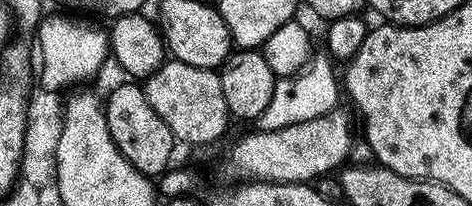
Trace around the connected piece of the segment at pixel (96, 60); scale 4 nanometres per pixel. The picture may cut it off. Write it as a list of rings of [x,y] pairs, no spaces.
[[[44,16],[40,20],[37,30],[39,36],[39,49],[37,45],[37,53],[43,56],[43,81],[42,84],[46,88],[54,91],[62,91],[66,85],[75,85],[71,87],[79,87],[82,81],[87,81],[106,61],[109,61],[109,37],[106,32],[103,33],[95,25],[82,25],[79,21],[70,21],[67,17],[50,17]]]

